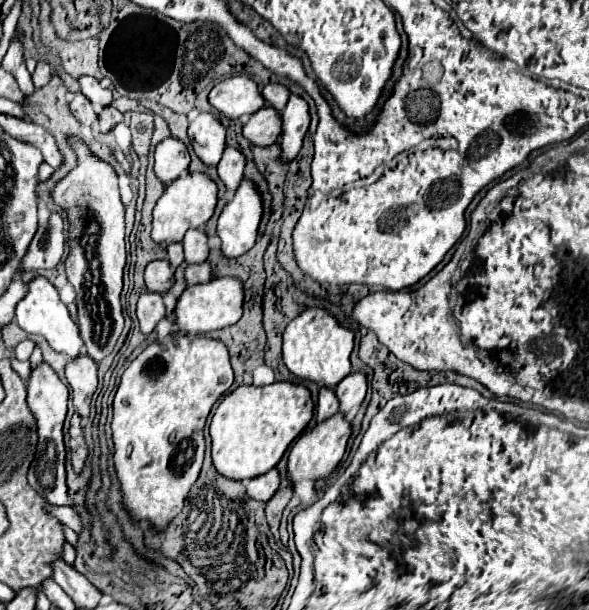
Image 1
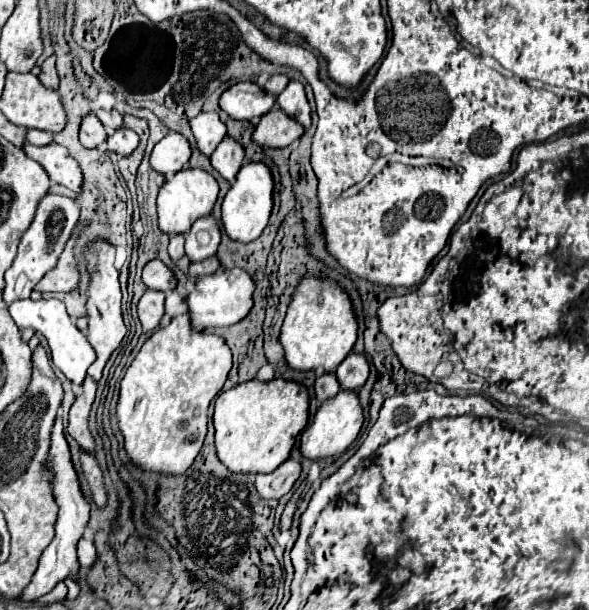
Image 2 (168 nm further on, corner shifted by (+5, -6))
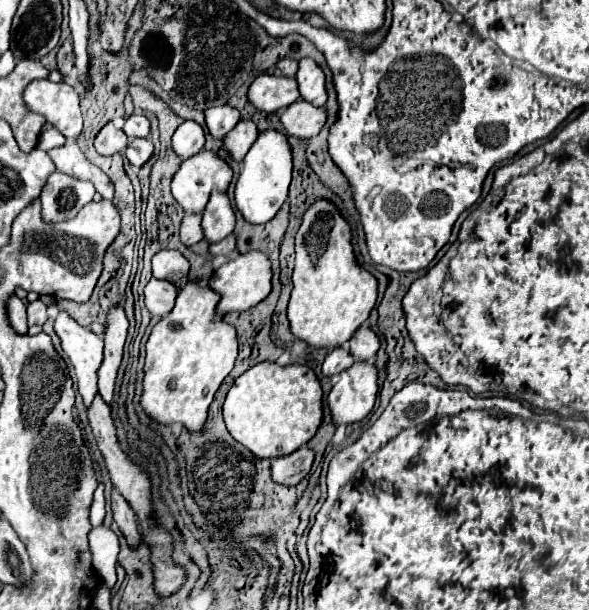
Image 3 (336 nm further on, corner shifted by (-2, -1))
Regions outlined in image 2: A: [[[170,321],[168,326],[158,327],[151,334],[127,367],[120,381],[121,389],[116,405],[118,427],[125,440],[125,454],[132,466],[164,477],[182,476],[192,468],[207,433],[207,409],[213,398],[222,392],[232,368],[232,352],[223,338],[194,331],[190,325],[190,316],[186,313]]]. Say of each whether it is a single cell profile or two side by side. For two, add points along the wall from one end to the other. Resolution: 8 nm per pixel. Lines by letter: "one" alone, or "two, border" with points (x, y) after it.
A: one

